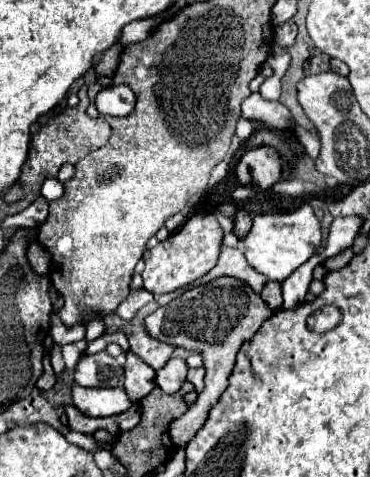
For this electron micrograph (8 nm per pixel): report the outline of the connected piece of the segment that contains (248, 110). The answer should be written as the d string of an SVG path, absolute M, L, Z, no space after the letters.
M251 94L245 102L243 102L243 116L249 120L259 120L263 124L267 124L269 128L277 128L277 130L285 130L289 126L293 126L293 116L289 112L287 106L283 106L281 102L269 102L263 100L259 94Z

